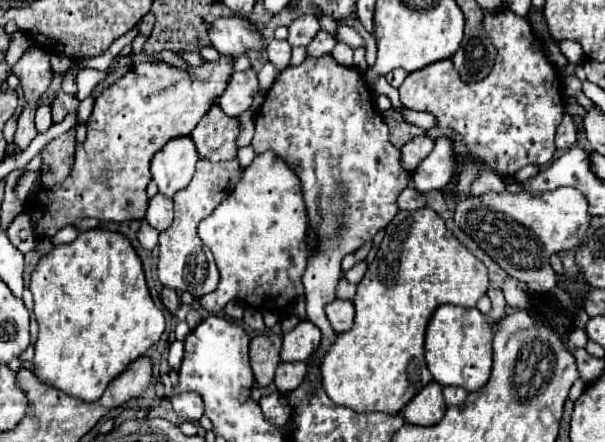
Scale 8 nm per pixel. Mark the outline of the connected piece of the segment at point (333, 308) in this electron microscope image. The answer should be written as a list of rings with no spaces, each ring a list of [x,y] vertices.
[[[334,300],[326,306],[326,316],[332,324],[332,328],[342,334],[352,328],[354,322],[354,304],[352,300]]]

